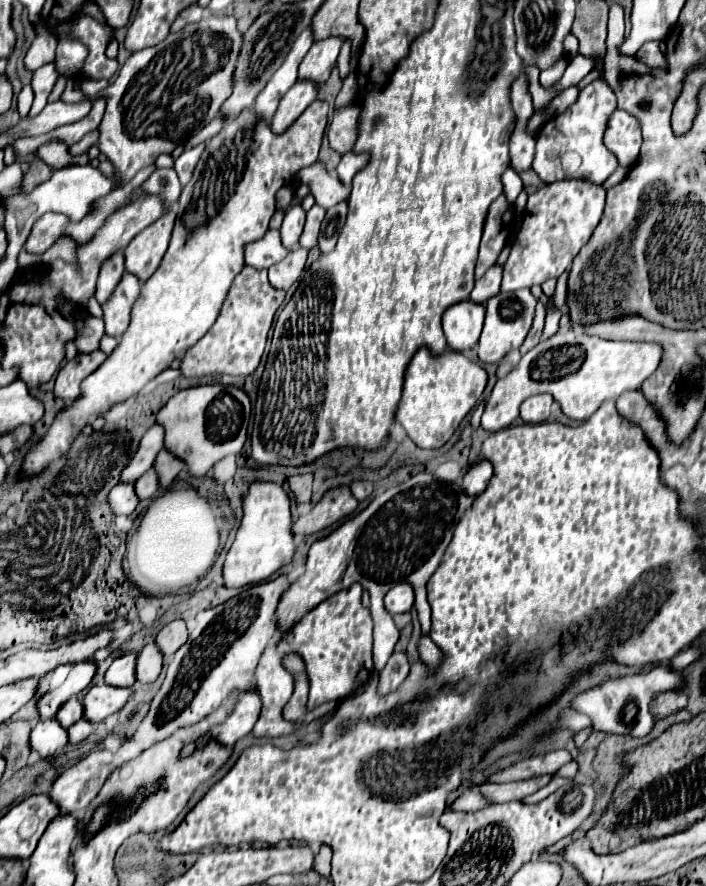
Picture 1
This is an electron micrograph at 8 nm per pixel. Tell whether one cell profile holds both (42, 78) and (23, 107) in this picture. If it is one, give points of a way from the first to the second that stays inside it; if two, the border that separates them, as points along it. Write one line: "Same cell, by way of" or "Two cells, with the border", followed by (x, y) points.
Two cells, with the border (29, 115), (30, 108), (34, 100), (34, 92), (30, 84)

